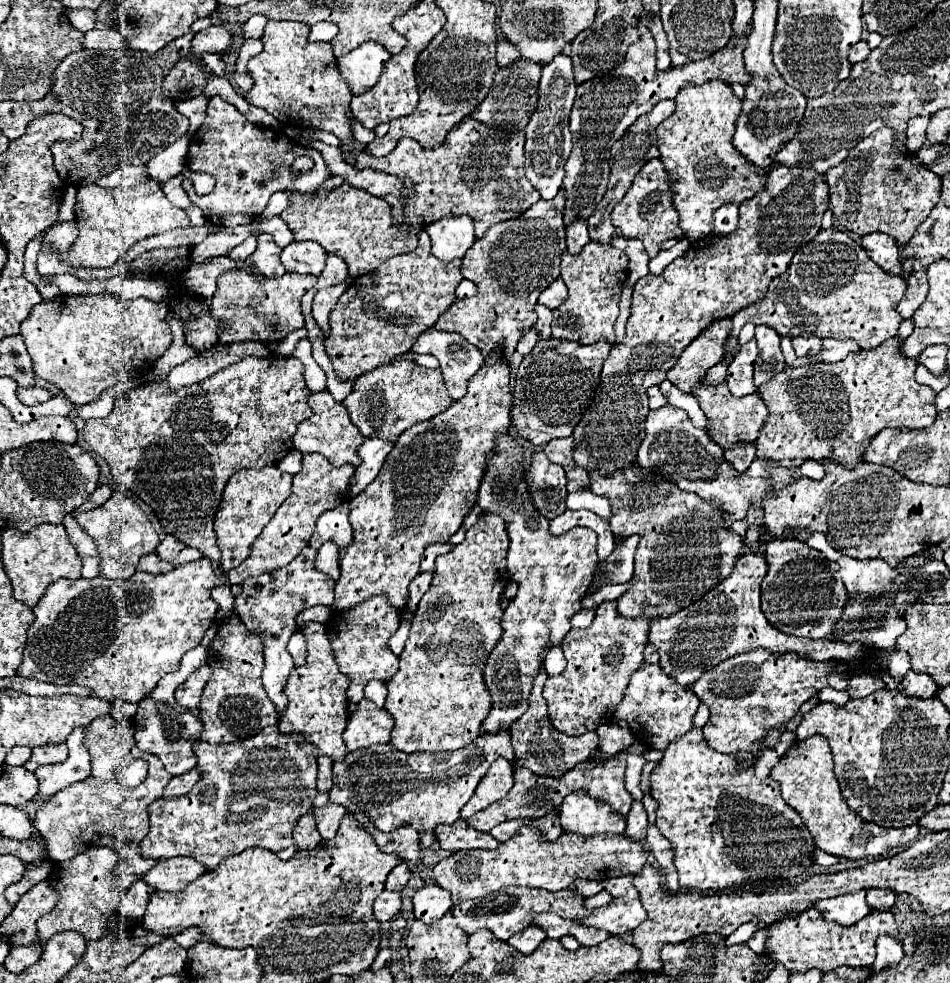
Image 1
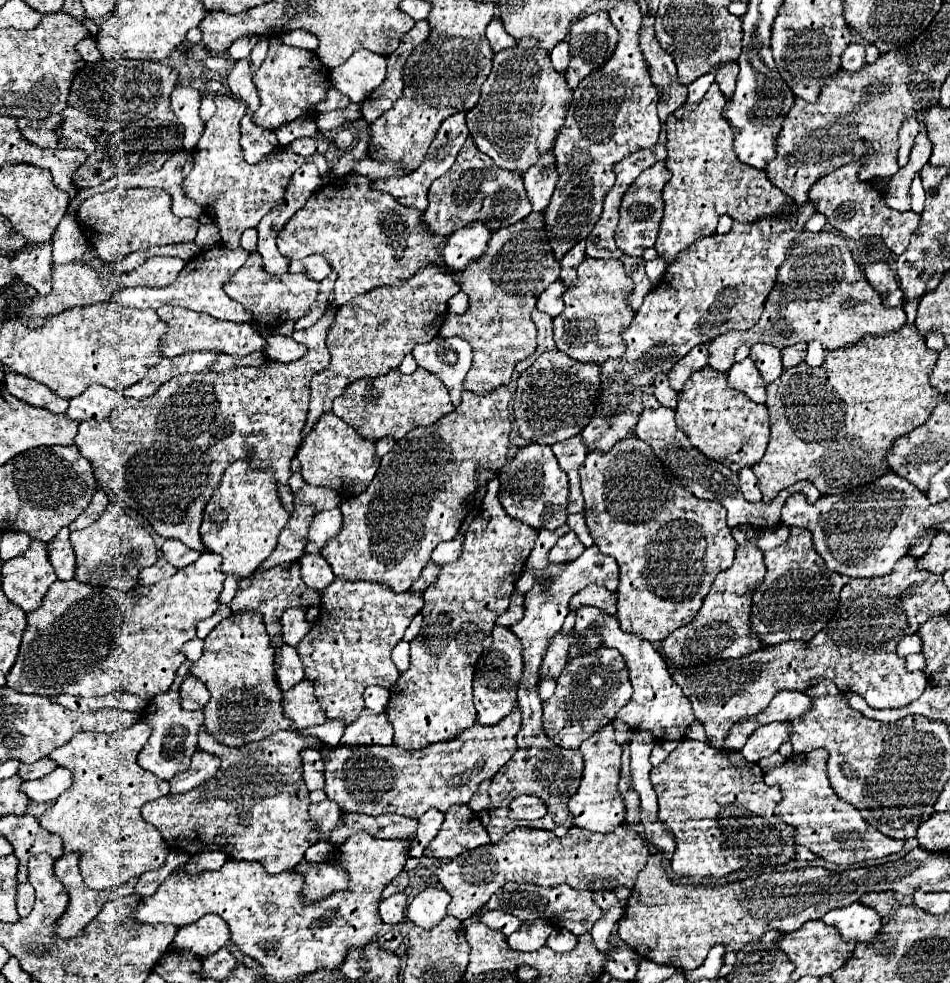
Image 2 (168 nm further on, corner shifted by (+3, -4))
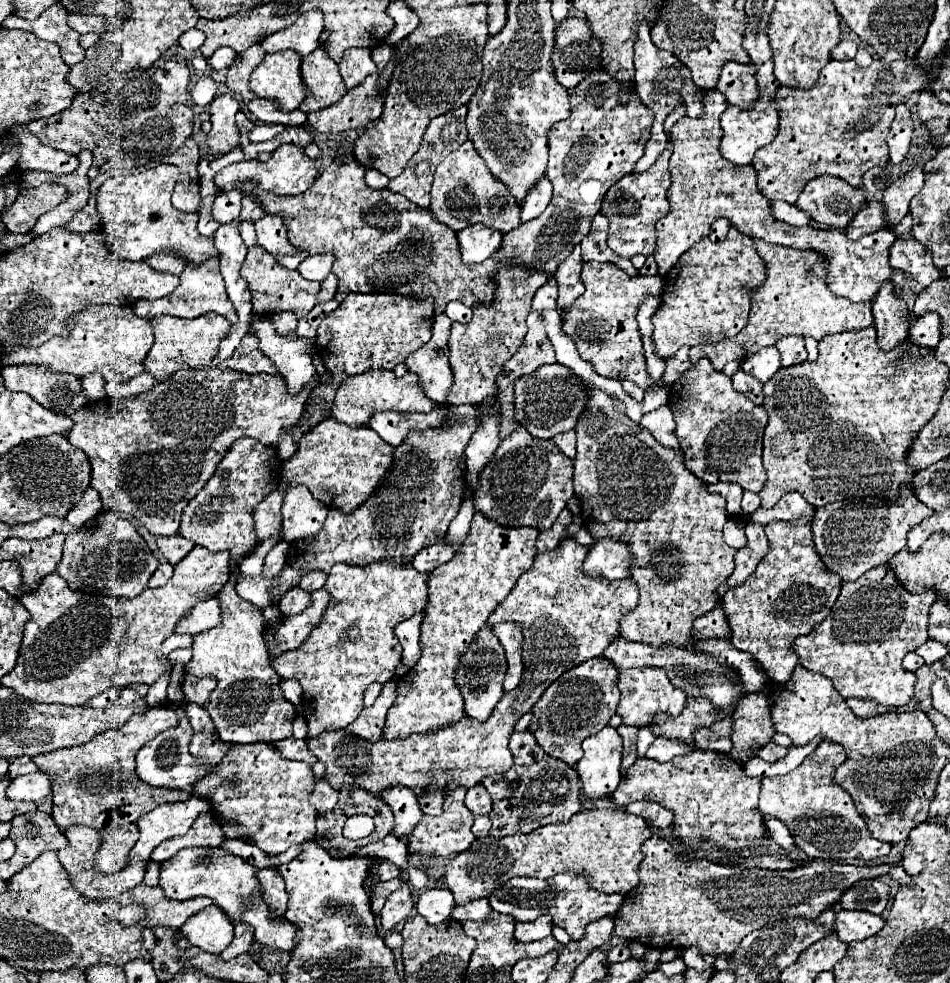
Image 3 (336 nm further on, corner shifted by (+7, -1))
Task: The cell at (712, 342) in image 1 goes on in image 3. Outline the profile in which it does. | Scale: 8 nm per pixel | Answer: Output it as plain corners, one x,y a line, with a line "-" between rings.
679,348
679,352
667,360
667,368
665,368
665,374
663,374
665,384
671,386
689,366
691,366
689,348

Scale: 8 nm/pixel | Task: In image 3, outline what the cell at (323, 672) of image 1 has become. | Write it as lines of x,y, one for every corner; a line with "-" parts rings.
291,588
279,602
279,610
283,616
301,614
309,604
309,592
303,592
301,588

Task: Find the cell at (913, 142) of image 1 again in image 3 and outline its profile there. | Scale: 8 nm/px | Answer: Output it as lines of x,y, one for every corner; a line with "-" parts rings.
897,104
897,114
887,138
887,146
889,146
889,158
891,164
903,164
905,156
909,152
909,144
913,138
913,118
911,112
905,104

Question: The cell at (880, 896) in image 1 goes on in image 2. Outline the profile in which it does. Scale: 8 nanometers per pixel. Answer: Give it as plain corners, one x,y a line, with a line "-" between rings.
885,891
885,893
867,893
859,899
859,903
867,905
867,907
873,907
881,917
889,915
893,905
895,905
895,893
891,891

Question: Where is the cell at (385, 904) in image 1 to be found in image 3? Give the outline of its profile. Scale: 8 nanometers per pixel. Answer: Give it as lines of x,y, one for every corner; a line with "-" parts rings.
403,882
403,886
387,898
387,902
381,910
381,914
379,914
381,926
385,930
393,930
399,922
403,922
409,916
411,908
413,908
413,898
411,898
407,882

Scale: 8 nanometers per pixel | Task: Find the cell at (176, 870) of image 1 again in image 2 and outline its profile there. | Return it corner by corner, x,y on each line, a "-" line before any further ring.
209,851
209,853
203,853
199,857
191,857
191,861
187,865
183,865
183,869
185,869
185,873
195,875
201,871
221,869
225,861
227,861
227,855
223,855
221,851

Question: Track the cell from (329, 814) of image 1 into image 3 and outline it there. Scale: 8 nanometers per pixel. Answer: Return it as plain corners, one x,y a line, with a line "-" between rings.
319,782
317,786
315,786
315,790
311,792
311,804
315,806
315,810
319,812
319,814
325,814
325,812
329,812
329,810
333,810
335,808
335,804
337,804
337,790
333,790
327,782

